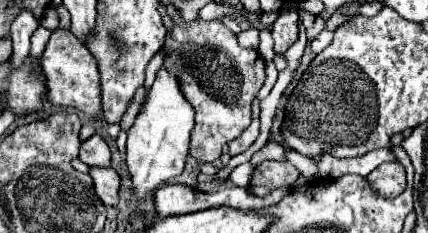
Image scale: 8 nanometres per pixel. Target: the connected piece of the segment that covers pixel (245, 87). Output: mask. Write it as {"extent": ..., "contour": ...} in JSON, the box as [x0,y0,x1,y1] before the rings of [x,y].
{"extent":[163,20,265,162],"contour":[[[221,20],[191,22],[187,30],[175,24],[173,32],[167,32],[163,48],[167,52],[163,66],[179,76],[181,90],[195,108],[189,154],[201,162],[215,162],[221,156],[221,146],[251,124],[251,102],[265,82],[265,62],[259,52],[241,48],[237,36]]]}

